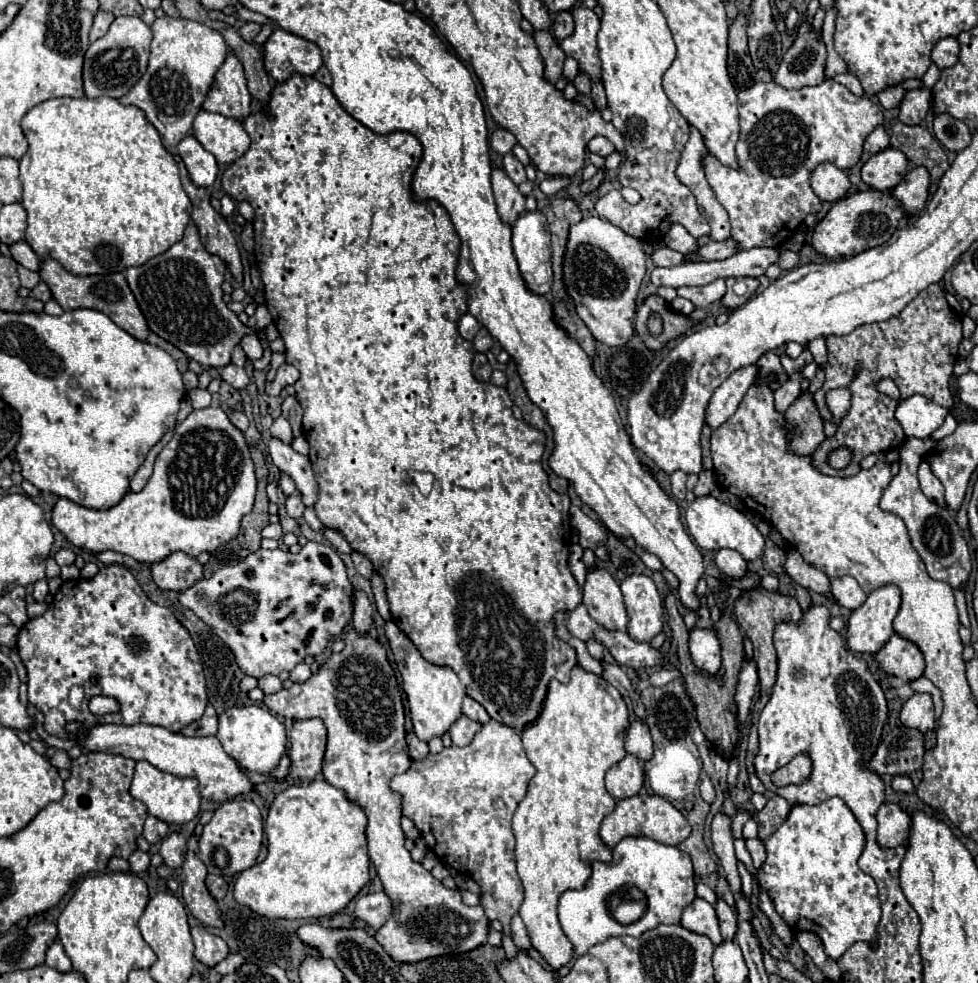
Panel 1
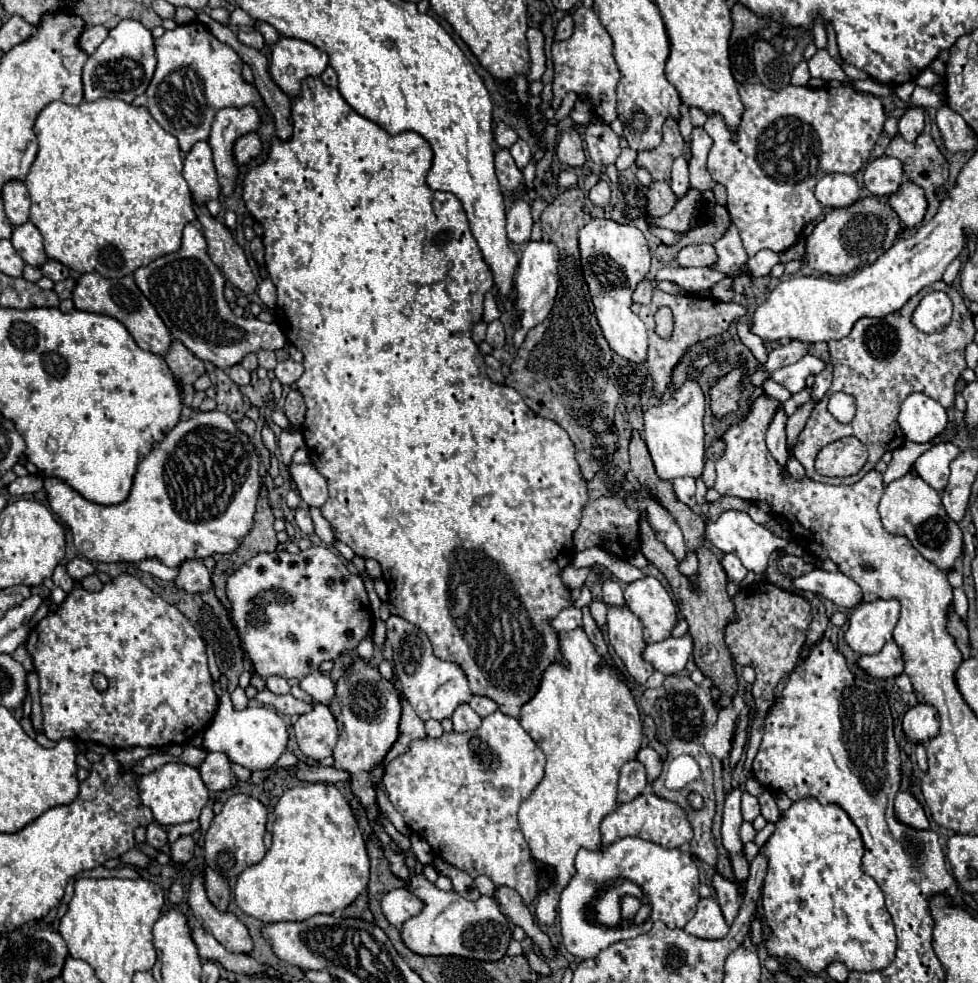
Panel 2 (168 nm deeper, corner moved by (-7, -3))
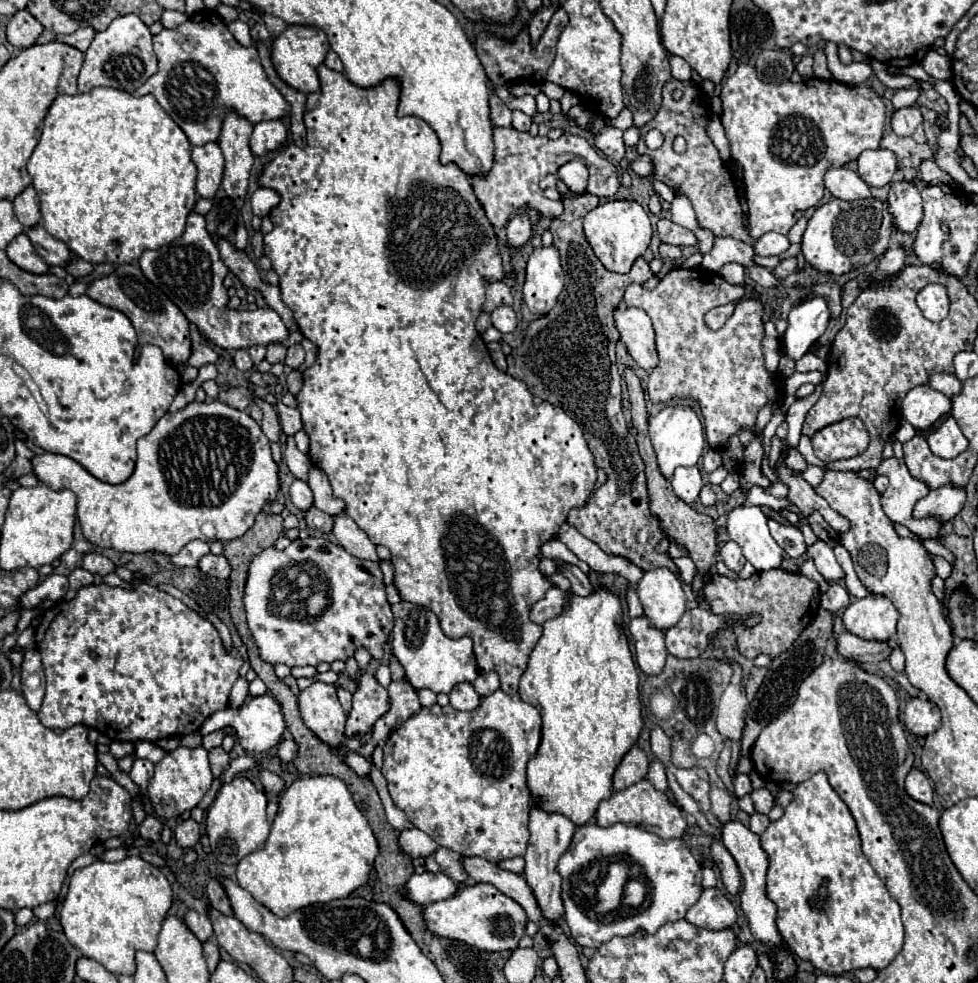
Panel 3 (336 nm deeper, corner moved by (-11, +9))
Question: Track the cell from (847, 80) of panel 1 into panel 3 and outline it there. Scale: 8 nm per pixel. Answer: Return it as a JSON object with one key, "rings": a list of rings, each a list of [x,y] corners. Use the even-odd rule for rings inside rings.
{"rings":[[[820,47],[814,53],[814,77],[824,79],[824,81],[832,79],[830,71],[828,71],[828,65],[826,65],[826,55],[824,55],[824,51]]]}

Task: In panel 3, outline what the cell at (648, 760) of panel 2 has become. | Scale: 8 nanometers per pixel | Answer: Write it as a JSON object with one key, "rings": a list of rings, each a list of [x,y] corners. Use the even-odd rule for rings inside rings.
{"rings":[[[654,759],[654,761],[650,763],[650,769],[648,769],[648,781],[650,781],[658,791],[664,791],[664,793],[670,797],[670,801],[674,801],[674,803],[676,803],[674,795],[668,791],[668,781],[666,781],[664,765],[662,765],[658,759]]]}

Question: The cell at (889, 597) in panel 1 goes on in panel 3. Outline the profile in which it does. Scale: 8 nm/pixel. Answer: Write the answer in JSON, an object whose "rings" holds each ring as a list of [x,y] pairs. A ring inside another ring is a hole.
{"rings":[[[868,595],[850,603],[842,615],[846,631],[874,641],[888,641],[896,637],[898,609],[884,595]]]}

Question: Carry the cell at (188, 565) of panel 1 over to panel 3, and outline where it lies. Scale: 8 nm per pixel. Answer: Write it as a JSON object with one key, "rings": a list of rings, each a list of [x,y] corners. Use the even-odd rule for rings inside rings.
{"rings":[[[204,555],[200,561],[198,561],[198,569],[206,575],[212,575],[212,577],[218,577],[218,579],[228,579],[230,575],[230,565],[228,565],[228,559],[224,555]]]}

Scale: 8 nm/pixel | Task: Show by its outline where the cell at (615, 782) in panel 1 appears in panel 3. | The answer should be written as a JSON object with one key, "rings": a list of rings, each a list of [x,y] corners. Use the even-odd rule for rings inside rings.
{"rings":[[[632,747],[624,755],[622,763],[618,765],[618,769],[614,773],[612,789],[622,791],[622,789],[638,783],[640,779],[644,779],[646,773],[648,773],[648,757],[646,757],[646,753],[640,747]]]}

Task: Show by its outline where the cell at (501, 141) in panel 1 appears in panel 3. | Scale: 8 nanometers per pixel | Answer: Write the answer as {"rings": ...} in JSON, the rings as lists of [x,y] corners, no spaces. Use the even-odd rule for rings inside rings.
{"rings":[[[498,95],[490,97],[490,117],[496,127],[512,127],[512,111],[502,103]]]}

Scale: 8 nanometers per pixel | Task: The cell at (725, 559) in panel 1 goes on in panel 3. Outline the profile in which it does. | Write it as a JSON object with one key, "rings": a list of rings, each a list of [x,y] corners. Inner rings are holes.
{"rings":[[[728,541],[726,545],[722,545],[720,557],[726,563],[726,567],[732,569],[732,571],[736,571],[736,573],[740,573],[742,567],[744,567],[744,563],[746,563],[746,559],[744,559],[744,555],[740,551],[740,545],[734,543],[734,541]]]}

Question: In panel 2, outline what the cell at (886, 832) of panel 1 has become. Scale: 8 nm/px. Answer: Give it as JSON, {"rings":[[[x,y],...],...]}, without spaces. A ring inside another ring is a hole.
{"rings":[[[900,791],[896,795],[894,811],[902,823],[914,829],[928,829],[928,817],[924,813],[924,807],[918,803],[918,799],[910,791]]]}

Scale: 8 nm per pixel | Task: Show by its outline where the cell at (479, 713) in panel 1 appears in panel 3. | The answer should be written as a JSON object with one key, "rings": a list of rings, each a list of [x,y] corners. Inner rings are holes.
{"rings":[[[480,673],[476,677],[476,681],[472,683],[472,687],[476,689],[476,693],[480,697],[488,697],[492,695],[494,691],[500,689],[500,681],[498,681],[498,675],[496,673]]]}

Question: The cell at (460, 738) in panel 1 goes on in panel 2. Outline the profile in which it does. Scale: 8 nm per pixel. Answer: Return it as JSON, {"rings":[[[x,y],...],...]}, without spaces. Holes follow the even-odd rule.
{"rings":[[[462,703],[462,705],[458,705],[458,709],[454,709],[452,723],[454,723],[454,731],[464,733],[464,731],[478,729],[478,725],[482,723],[482,719],[478,717],[478,713],[472,711],[472,707],[468,703]]]}

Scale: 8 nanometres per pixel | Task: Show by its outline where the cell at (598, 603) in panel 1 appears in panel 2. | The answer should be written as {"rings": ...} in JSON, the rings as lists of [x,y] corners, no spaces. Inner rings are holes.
{"rings":[[[608,607],[608,635],[629,675],[638,685],[646,685],[654,667],[642,657],[646,643],[638,617],[628,607]]]}

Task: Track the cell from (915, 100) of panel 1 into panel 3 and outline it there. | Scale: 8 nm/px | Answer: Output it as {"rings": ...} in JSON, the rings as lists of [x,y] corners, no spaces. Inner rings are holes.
{"rings":[[[916,105],[912,107],[904,107],[904,109],[898,109],[894,115],[892,115],[892,129],[898,137],[908,137],[916,131],[916,127],[922,123],[922,113]]]}

